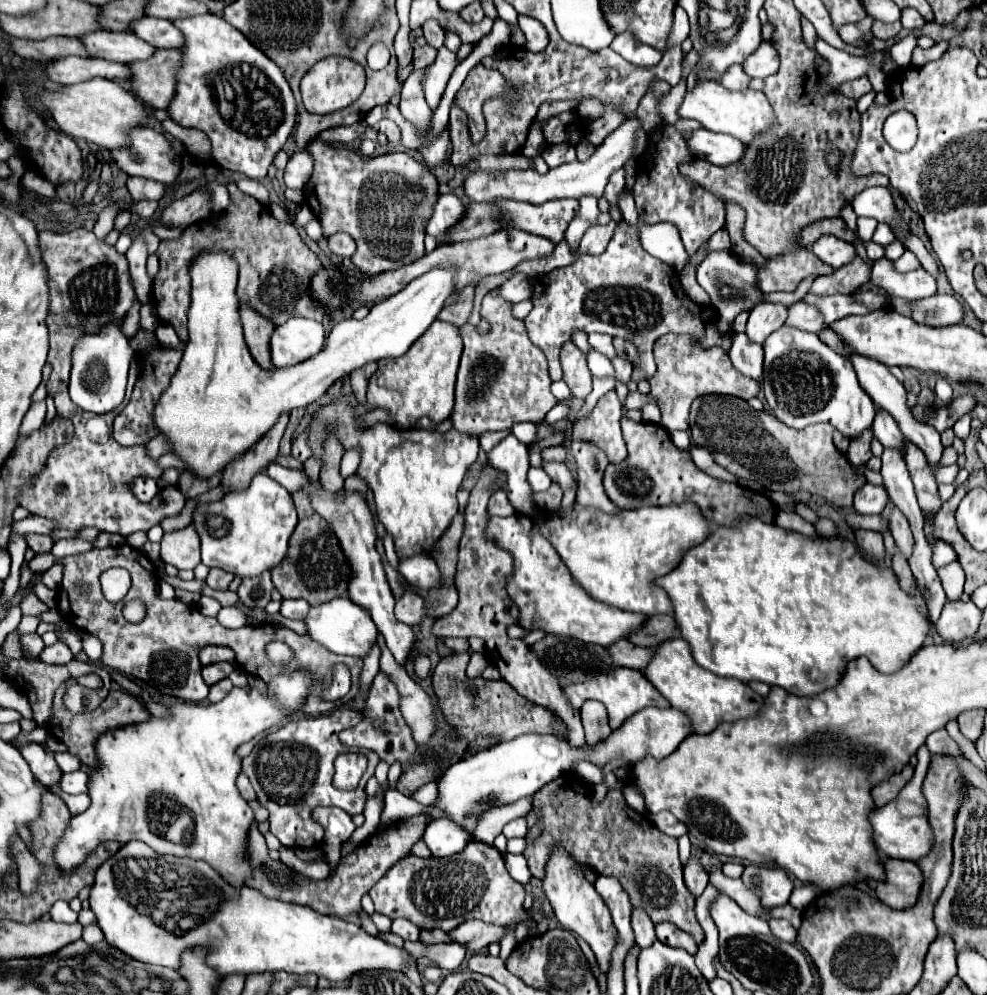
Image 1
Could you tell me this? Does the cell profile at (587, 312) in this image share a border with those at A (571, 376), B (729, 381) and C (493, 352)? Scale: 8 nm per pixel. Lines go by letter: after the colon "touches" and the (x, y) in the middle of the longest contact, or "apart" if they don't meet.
A: touches (559, 359)
B: touches (677, 334)
C: touches (539, 348)

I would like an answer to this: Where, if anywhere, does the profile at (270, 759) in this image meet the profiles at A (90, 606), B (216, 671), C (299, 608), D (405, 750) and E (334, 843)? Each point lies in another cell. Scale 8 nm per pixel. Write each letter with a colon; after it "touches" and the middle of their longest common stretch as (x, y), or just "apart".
A: touches (328, 712)
B: apart
C: apart
D: touches (372, 751)
E: touches (321, 824)

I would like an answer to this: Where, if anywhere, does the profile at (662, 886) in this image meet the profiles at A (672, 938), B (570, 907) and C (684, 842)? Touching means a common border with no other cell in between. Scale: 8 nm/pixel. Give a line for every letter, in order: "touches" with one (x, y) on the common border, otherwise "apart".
A: touches (679, 928)
B: touches (549, 859)
C: touches (678, 852)

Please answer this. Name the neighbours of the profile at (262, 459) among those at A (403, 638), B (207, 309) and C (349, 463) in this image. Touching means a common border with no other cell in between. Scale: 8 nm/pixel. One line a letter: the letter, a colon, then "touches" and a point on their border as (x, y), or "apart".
A: touches (269, 464)
B: touches (257, 442)
C: apart

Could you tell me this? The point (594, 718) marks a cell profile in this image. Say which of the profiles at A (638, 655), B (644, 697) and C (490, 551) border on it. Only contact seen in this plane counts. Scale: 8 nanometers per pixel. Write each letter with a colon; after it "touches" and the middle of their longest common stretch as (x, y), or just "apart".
A: apart
B: touches (605, 708)
C: touches (580, 718)

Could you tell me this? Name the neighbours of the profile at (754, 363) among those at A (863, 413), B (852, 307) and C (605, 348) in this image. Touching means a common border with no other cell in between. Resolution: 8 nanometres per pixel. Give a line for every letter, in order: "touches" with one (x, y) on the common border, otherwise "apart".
A: touches (762, 362)
B: apart
C: apart

